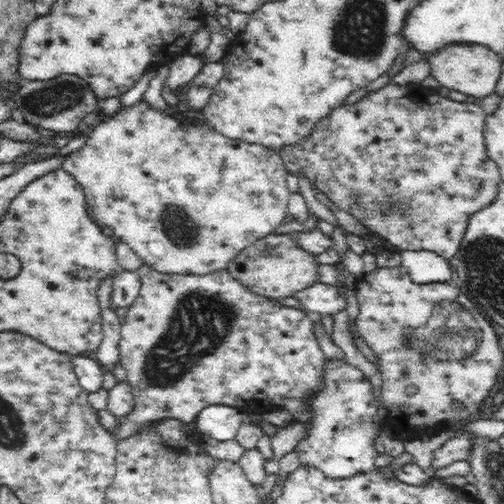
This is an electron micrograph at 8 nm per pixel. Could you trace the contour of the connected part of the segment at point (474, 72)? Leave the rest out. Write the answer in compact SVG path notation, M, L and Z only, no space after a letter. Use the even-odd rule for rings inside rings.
M448 43L424 54L425 64L428 65L429 75L441 87L458 91L466 97L484 98L496 92L496 83L502 74L501 62L489 48L476 44Z

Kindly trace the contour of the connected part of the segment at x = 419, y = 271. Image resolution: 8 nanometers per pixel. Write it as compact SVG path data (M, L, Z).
M430 251L400 252L401 264L408 268L412 280L418 284L446 283L452 278L451 261Z

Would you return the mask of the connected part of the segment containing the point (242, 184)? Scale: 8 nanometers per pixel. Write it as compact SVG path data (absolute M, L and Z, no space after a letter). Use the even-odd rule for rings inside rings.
M140 100L132 108L122 108L114 116L98 119L93 128L85 135L84 146L70 152L66 156L62 167L70 171L80 181L80 185L84 187L84 193L86 193L86 201L92 206L95 217L99 222L110 227L120 240L130 245L130 248L142 258L144 263L158 271L164 271L168 274L203 275L226 269L229 262L236 258L236 255L243 248L250 246L262 237L272 234L290 213L287 210L287 202L291 192L286 187L287 170L282 158L274 150L260 144L225 137L207 122L200 125L184 117L170 118L163 111L152 108L149 104Z

